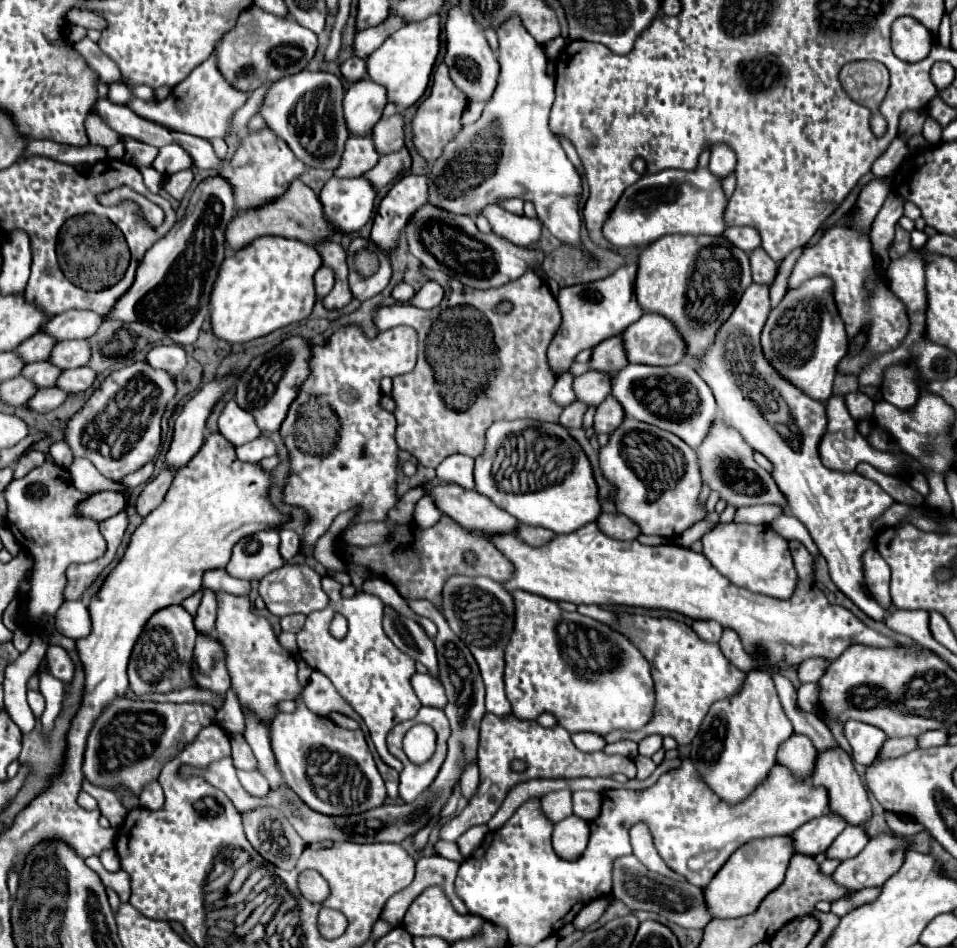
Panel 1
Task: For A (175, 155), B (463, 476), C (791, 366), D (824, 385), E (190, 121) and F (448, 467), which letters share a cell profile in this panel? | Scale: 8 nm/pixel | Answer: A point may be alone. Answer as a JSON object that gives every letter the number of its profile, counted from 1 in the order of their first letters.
{"A":1,"B":2,"C":3,"D":3,"E":4,"F":2}

